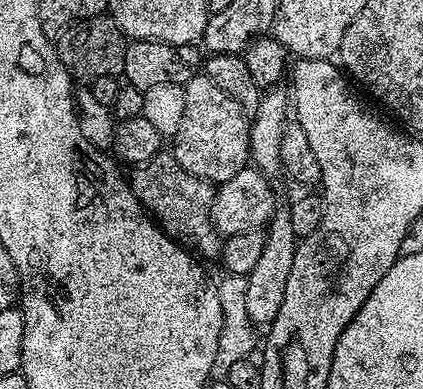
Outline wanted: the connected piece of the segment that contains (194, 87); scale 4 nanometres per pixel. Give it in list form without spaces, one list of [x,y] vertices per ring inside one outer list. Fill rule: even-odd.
[[[206,72],[194,74],[183,87],[185,92],[185,116],[181,116],[181,128],[173,136],[173,153],[177,164],[193,176],[212,184],[222,184],[248,169],[251,157],[251,124],[249,115],[228,96]]]

